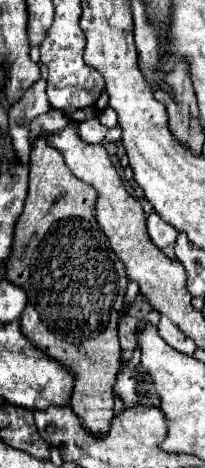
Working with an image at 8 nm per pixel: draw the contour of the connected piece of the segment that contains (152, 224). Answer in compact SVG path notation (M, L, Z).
M151 212L151 214L147 216L147 230L149 230L149 236L151 236L153 244L159 246L159 248L165 248L165 246L173 244L175 238L177 238L177 234L179 234L179 232L177 232L175 228L171 228L171 224L167 224L157 212Z

